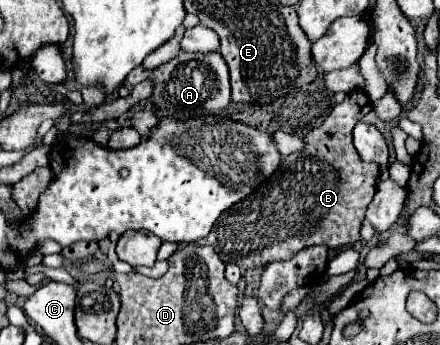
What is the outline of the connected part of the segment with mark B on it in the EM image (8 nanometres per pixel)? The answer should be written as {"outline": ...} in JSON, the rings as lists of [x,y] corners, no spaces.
{"outline":[[[351,91],[343,103],[335,105],[325,123],[305,137],[305,149],[285,157],[283,167],[271,179],[267,179],[267,183],[261,183],[253,195],[243,199],[243,203],[227,209],[217,219],[211,235],[207,235],[207,239],[201,239],[197,245],[211,245],[223,259],[223,263],[235,263],[241,269],[257,269],[275,261],[291,259],[295,253],[311,245],[325,245],[331,251],[337,251],[361,241],[361,219],[365,217],[367,205],[377,191],[379,165],[365,163],[359,157],[351,141],[351,131],[369,111],[371,101],[367,99],[367,95],[363,91]]]}

